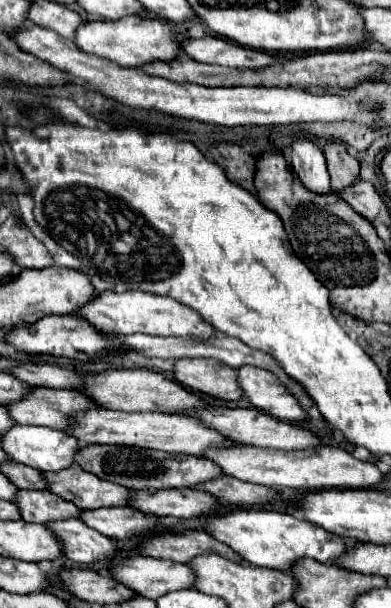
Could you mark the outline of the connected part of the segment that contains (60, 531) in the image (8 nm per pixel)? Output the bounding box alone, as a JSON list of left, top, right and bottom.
[49,520,117,564]

